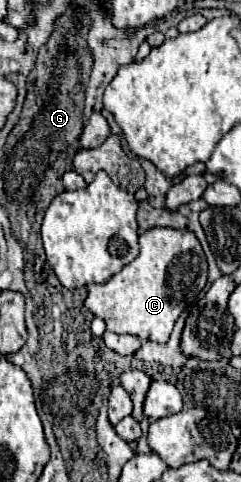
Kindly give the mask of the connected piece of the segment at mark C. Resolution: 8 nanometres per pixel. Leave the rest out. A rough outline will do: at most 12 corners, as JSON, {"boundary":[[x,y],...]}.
{"boundary":[[154,228],[84,306],[166,342],[208,278],[192,232]]}

